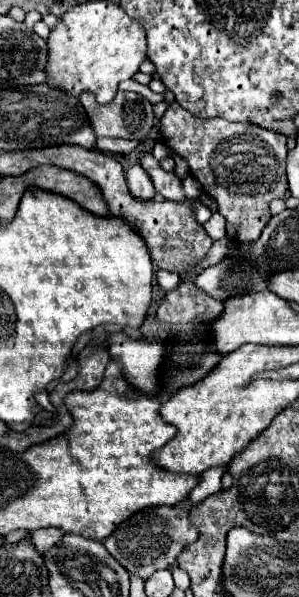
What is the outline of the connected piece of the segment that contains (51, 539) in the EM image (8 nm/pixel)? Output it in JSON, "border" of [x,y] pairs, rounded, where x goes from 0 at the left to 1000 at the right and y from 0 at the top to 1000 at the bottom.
{"border":[[[120,886],[100,896],[87,896],[87,903],[100,903],[100,910],[114,910],[114,916],[134,926],[147,926],[147,923],[161,923],[161,916],[201,910],[207,896],[214,896],[207,889],[181,889],[181,886]]]}

